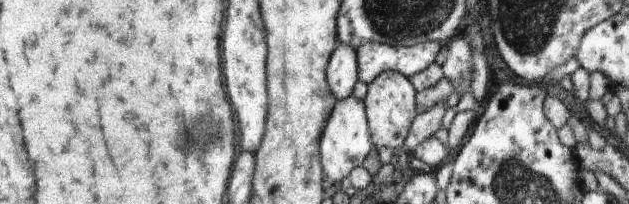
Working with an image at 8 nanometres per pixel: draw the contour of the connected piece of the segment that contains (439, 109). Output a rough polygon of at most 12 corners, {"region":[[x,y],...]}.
{"region":[[447,100],[415,117],[404,149],[413,149],[442,126]]}

